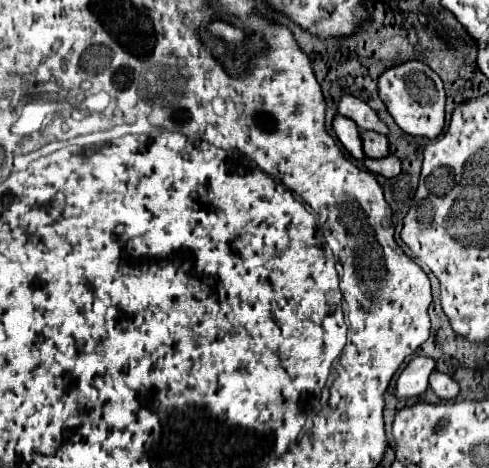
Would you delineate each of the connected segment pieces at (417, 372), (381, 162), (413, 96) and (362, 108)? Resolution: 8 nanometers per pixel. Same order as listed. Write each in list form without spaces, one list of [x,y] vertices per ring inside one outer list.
[[[416,356],[410,360],[410,364],[402,370],[402,374],[396,380],[394,396],[396,398],[414,398],[420,396],[428,388],[428,376],[436,368],[436,362],[432,358]]]
[[[386,156],[386,158],[364,158],[364,166],[374,172],[382,174],[386,178],[394,178],[400,174],[400,160],[396,156]]]
[[[418,60],[402,62],[394,68],[388,68],[378,78],[378,94],[384,100],[388,112],[396,120],[396,124],[412,134],[412,136],[424,136],[424,138],[436,138],[444,128],[444,86],[440,76]]]
[[[344,94],[338,102],[338,114],[352,118],[362,130],[376,130],[380,134],[388,134],[388,126],[378,118],[378,114],[360,98],[352,94]]]

